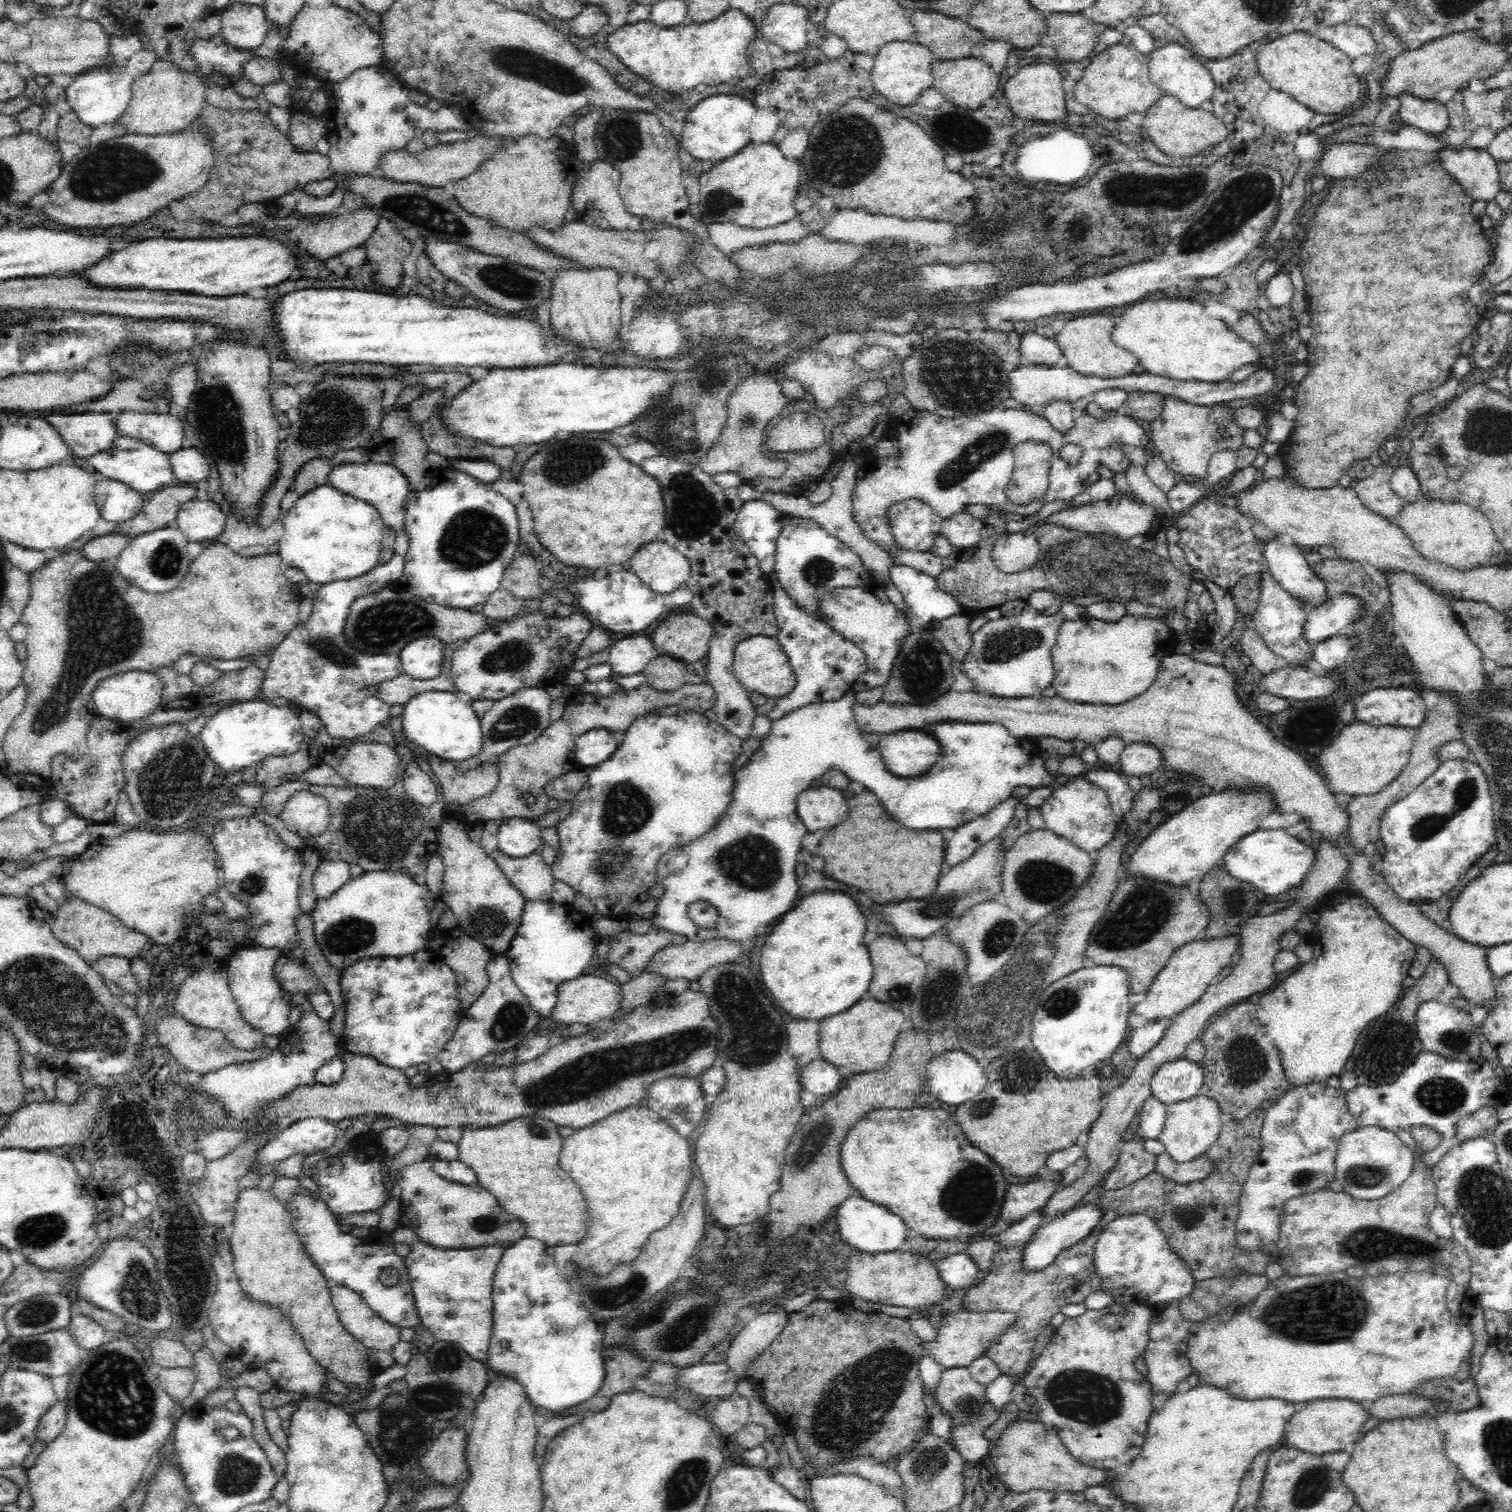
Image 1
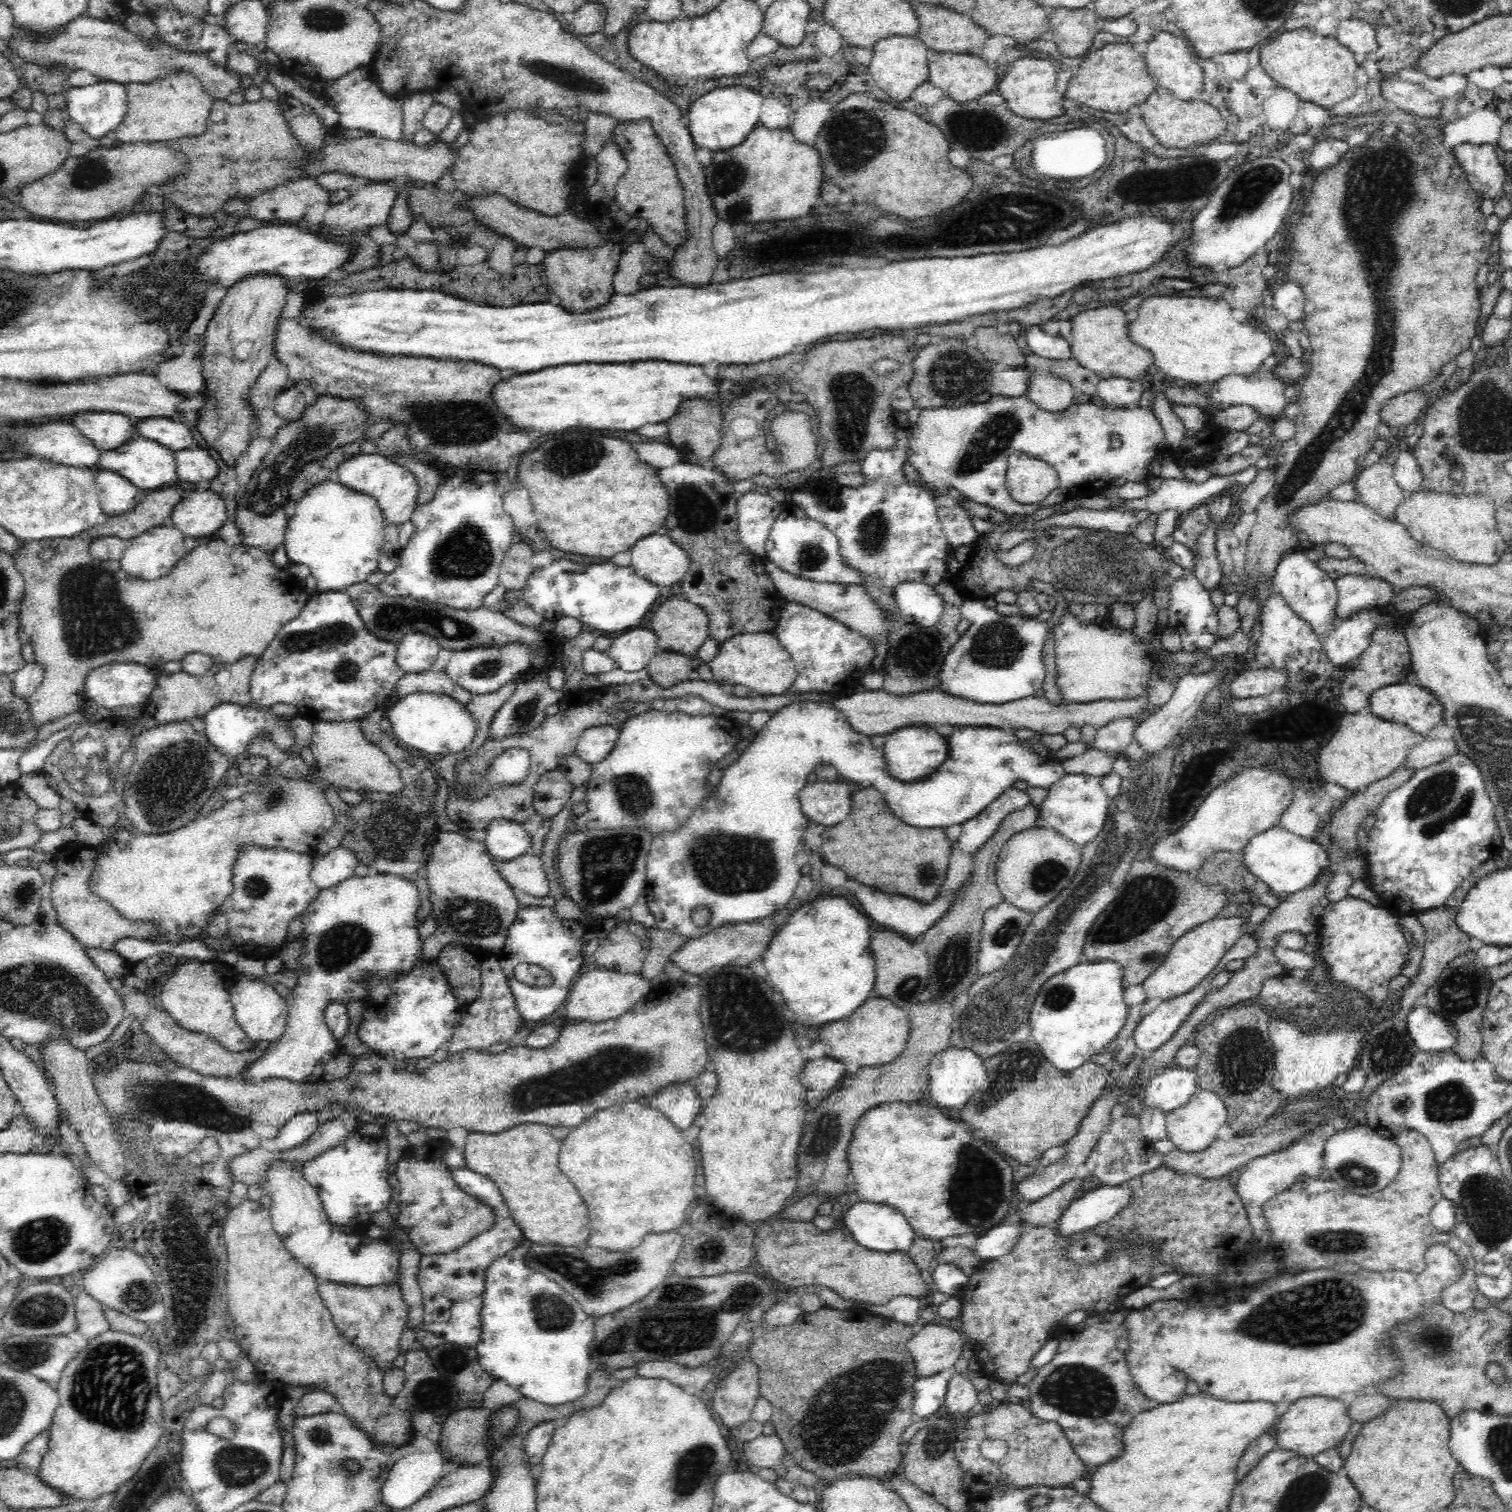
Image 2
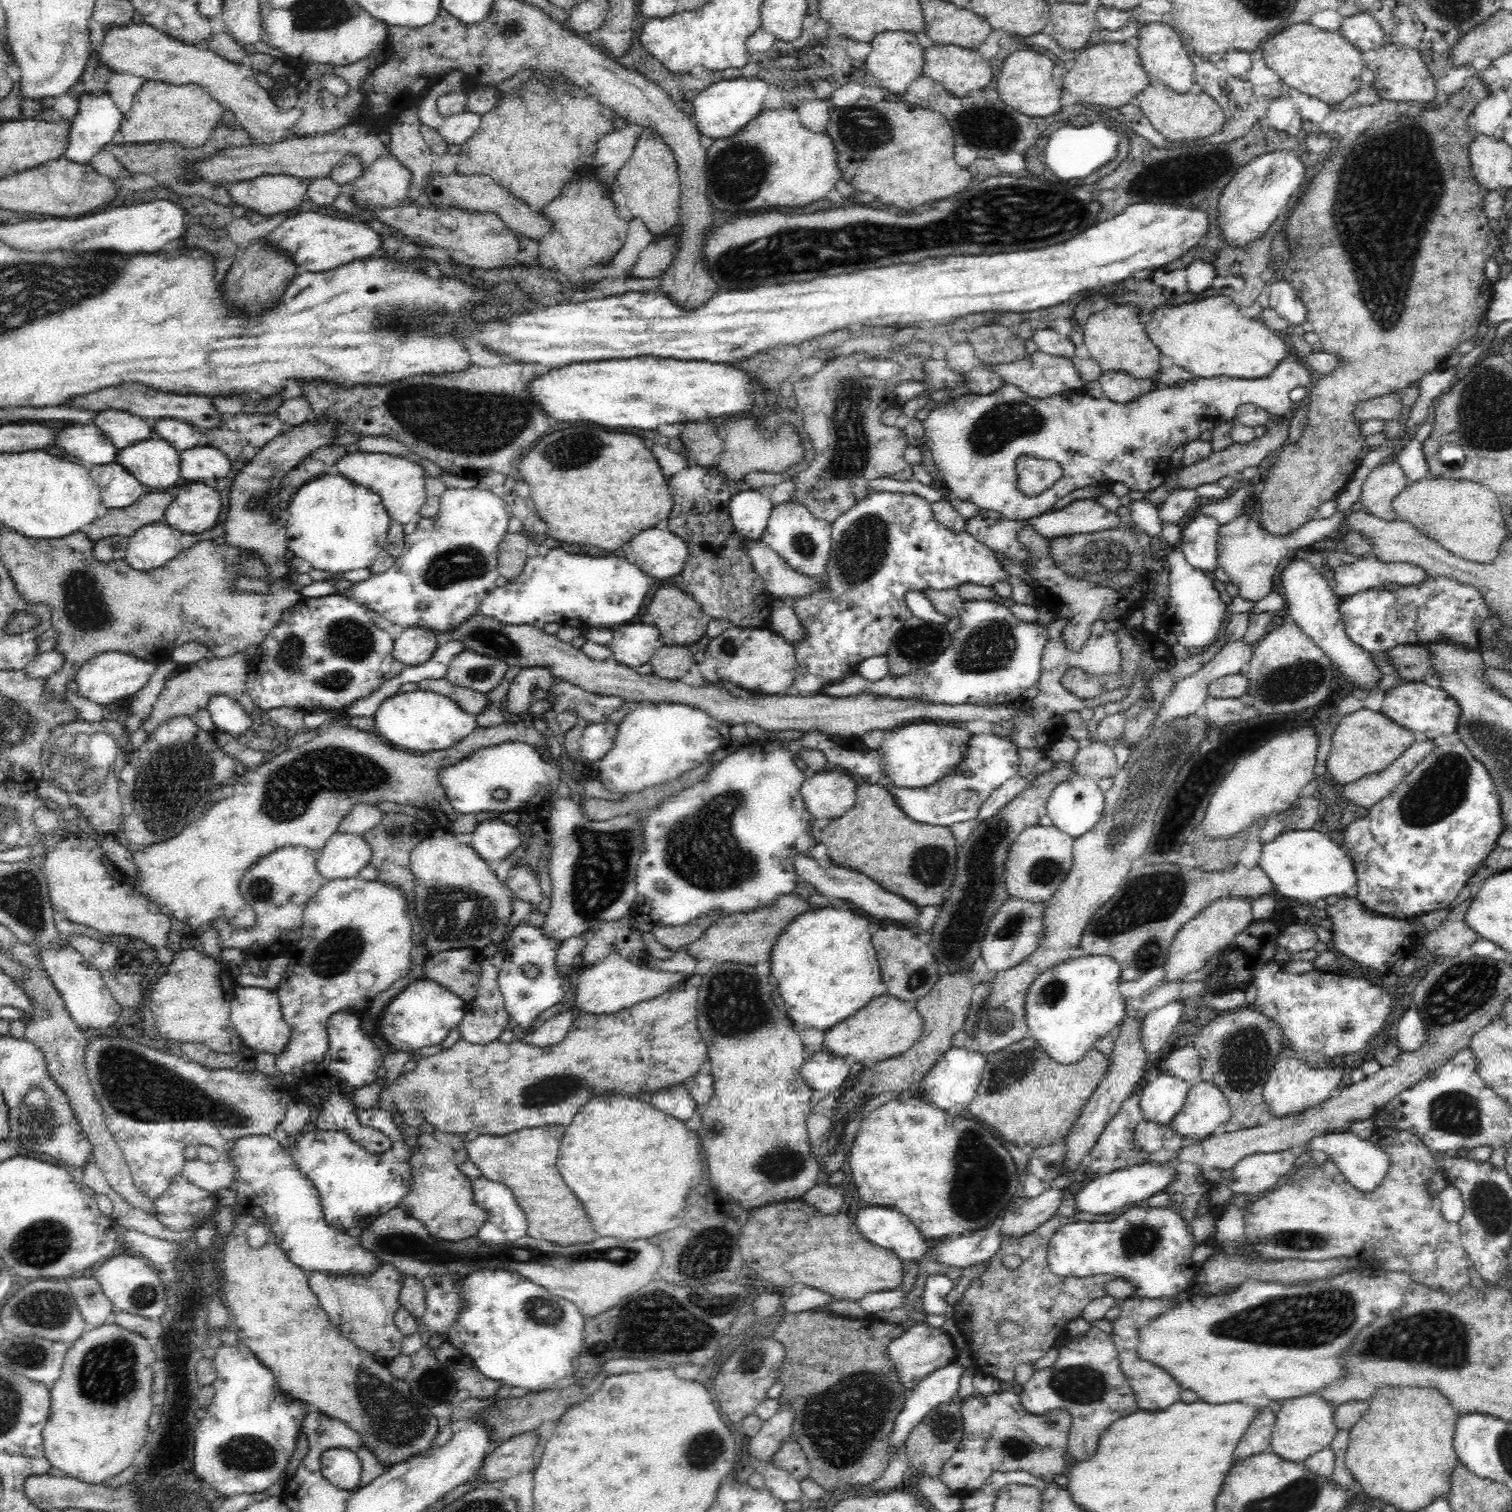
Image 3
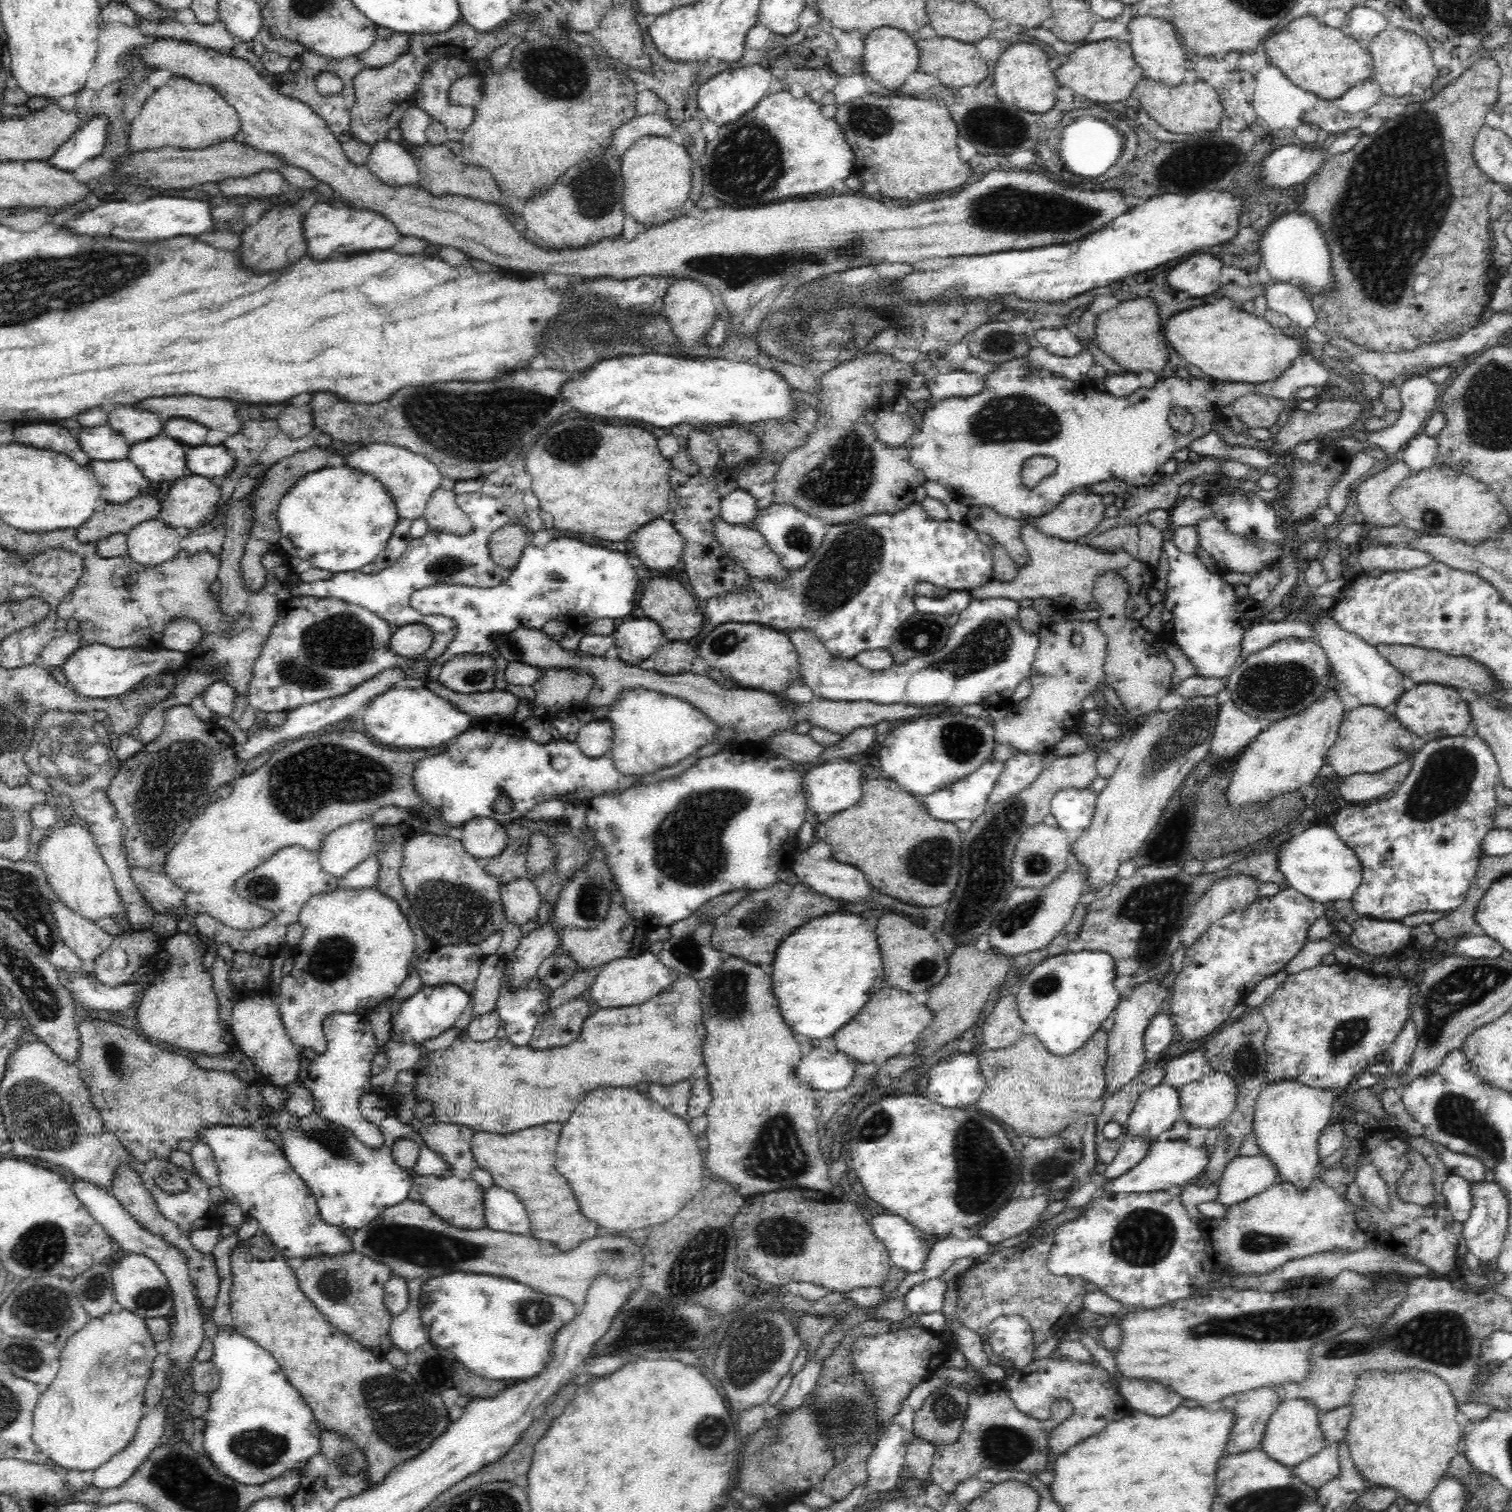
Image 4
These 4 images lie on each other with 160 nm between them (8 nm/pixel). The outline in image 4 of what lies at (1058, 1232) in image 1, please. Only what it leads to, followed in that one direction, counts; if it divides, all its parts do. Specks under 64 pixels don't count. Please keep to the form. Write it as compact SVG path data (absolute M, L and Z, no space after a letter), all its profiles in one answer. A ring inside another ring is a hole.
M1159 1139L1150 1147L1148 1154L1134 1168L1110 1181L1105 1181L1100 1194L1148 1194L1182 1186L1185 1182L1198 1177L1209 1163L1204 1147L1194 1149L1185 1141Z

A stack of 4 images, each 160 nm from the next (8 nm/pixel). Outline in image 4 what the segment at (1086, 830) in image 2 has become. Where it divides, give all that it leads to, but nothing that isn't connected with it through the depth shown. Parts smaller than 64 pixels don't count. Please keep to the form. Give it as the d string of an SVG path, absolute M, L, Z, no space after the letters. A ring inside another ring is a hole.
M1068 787L1054 794L1051 802L1051 814L1058 821L1058 827L1062 831L1084 831L1094 820L1097 803L1097 793L1090 787L1086 788Z

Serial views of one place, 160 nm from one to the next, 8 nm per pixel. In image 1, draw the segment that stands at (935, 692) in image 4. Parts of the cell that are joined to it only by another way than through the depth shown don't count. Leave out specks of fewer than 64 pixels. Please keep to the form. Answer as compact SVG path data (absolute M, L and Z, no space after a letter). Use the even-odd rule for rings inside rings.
M1028 606L1020 614L1013 617L1000 617L986 623L972 634L971 649L966 658L960 663L960 670L966 678L970 678L974 687L986 688L995 697L1023 698L1038 696L1045 688L1052 687L1055 668L1051 657L1052 647L1058 638L1058 631L1066 617L1059 611L1052 615L1045 615Z

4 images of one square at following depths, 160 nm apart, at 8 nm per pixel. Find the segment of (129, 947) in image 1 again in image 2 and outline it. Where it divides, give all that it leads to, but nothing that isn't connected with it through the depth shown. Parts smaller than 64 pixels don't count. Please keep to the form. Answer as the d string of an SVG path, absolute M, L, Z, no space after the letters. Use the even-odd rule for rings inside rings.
M67 843L56 856L53 856L53 866L56 867L56 878L51 884L50 894L56 911L57 923L68 931L80 946L98 947L114 951L115 944L123 938L138 938L140 940L156 940L157 925L150 920L130 921L122 917L110 906L109 902L99 899L89 889L89 879L94 872L94 851L81 843Z

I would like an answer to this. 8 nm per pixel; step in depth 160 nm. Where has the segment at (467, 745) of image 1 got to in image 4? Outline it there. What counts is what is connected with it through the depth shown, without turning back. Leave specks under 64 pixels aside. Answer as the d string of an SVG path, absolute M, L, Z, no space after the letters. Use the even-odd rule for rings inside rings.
M405 685L393 687L376 696L364 712L364 728L378 742L398 748L443 748L458 735L466 734L478 722L468 714L457 710L448 700L427 690L425 686L415 690Z

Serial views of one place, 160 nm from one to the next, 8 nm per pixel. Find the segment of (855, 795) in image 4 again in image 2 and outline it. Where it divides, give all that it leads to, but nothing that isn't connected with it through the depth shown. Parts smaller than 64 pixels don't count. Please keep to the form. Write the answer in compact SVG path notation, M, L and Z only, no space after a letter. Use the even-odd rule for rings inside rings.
M835 780L834 782L816 781L807 784L799 792L802 812L810 822L834 826L846 818L852 804L852 794L848 782Z

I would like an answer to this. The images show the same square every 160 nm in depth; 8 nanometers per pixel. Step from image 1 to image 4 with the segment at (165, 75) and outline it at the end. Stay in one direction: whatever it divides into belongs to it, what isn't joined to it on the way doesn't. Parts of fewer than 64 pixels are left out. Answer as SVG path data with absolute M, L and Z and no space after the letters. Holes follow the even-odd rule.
M171 77L142 102L140 114L130 122L130 132L125 144L132 153L162 147L198 150L230 141L240 130L240 126L236 109L213 87L190 79Z

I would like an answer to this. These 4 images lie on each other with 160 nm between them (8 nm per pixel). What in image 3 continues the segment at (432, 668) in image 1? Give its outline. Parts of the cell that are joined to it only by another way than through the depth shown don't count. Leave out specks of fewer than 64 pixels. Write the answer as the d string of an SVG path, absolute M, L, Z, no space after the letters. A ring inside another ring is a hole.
M421 625L404 630L394 641L394 658L408 666L418 666L430 660L438 647L434 633Z

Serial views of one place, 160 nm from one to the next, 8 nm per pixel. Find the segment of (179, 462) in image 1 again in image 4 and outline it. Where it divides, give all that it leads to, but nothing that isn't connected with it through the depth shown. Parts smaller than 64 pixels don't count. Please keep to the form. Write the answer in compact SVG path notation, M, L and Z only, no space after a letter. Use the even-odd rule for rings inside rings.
M204 444L186 450L186 467L192 475L204 478L223 478L230 473L234 459L224 445Z

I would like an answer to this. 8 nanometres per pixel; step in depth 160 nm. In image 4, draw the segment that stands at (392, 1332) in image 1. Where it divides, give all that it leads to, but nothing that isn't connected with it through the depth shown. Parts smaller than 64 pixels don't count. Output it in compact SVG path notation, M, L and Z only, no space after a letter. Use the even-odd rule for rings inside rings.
M356 1250L343 1255L321 1255L294 1267L302 1292L318 1308L337 1332L373 1351L384 1359L395 1346L389 1330L392 1314L384 1305L384 1285L393 1275L391 1268Z

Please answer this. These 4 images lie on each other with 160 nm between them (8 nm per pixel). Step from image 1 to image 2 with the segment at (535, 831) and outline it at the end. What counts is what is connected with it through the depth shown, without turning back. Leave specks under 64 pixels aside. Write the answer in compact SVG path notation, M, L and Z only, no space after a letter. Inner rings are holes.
M496 819L482 838L494 862L508 861L531 852L531 835L520 824Z

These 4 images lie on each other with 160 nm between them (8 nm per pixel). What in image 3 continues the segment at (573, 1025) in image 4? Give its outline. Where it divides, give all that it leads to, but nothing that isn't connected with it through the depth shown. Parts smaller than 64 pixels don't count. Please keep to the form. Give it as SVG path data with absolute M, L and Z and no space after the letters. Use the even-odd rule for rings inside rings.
M560 1012L549 1018L533 1033L528 1034L528 1044L544 1048L558 1044L569 1033L570 1025L573 1024L572 1012Z

